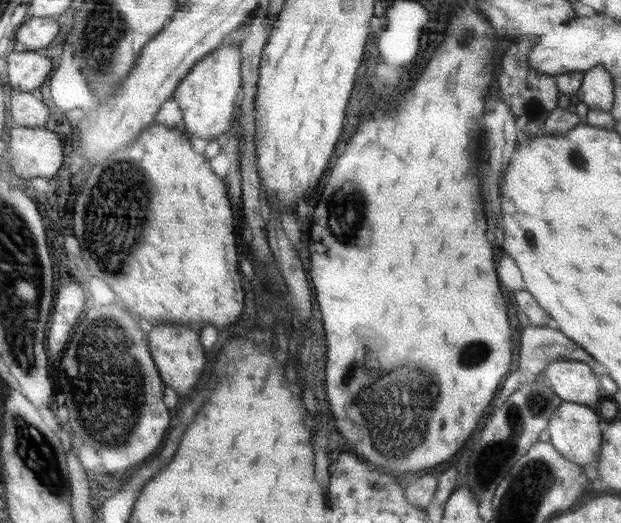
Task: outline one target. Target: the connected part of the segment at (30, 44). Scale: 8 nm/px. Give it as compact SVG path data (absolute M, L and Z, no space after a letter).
M32 17L30 21L22 23L16 35L18 45L26 45L26 51L40 51L58 37L60 23L46 17Z

